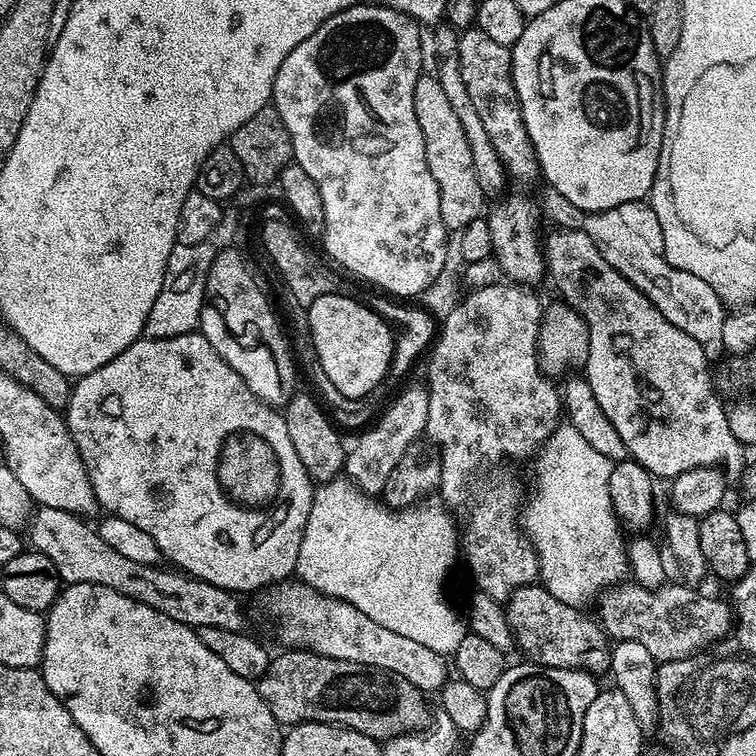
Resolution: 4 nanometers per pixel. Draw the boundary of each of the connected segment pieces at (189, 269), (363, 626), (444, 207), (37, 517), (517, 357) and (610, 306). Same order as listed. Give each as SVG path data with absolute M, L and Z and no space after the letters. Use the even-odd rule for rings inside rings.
M211 243L198 246L176 244L166 262L166 274L162 278L162 290L158 290L158 298L154 298L154 306L150 306L150 318L146 318L144 336L153 340L174 338L187 332L195 332L200 326L200 315L204 309L206 294L206 278L210 274L210 266L214 262L217 249Z
M298 578L281 580L267 589L263 596L264 608L272 615L276 636L284 643L285 649L317 652L326 658L381 668L384 672L406 678L406 682L425 694L439 693L450 679L450 664L445 657L422 646L422 642L414 642L414 638L394 634L394 630L374 622L374 618L366 618L358 606L322 594Z
M422 74L418 78L414 86L414 114L418 114L422 142L426 142L426 166L430 166L430 174L434 174L434 182L438 184L438 210L442 216L442 222L449 233L459 234L469 226L470 222L482 216L485 211L486 197L482 186L478 186L478 177L474 175L474 158L470 155L470 142L466 142L466 130L462 130L462 122L458 122L454 105L442 90L439 75Z
M40 506L33 511L26 525L27 543L35 551L46 554L50 562L54 562L65 585L110 586L110 590L118 590L139 604L154 606L154 610L166 614L166 618L174 618L174 622L189 624L197 630L202 626L222 626L222 630L245 631L244 608L240 605L241 597L237 593L228 592L205 580L197 580L186 572L168 566L143 564L131 558L122 558L118 550L102 542L95 527L90 528L82 520L85 519L77 513Z
M501 282L494 286L482 286L481 288L471 289L465 300L460 300L448 312L444 324L439 325L438 335L427 353L428 360L428 427L426 436L434 445L440 454L440 487L438 496L441 501L453 513L465 512L468 515L468 521L462 524L462 531L458 536L458 544L462 549L462 560L468 563L468 572L472 575L475 591L486 594L494 598L497 602L507 601L508 597L527 584L537 583L540 574L540 563L536 557L536 551L532 549L532 543L524 534L521 521L518 517L522 512L522 496L520 500L520 484L512 477L512 472L504 468L504 464L516 464L519 460L528 460L532 455L539 453L544 444L552 437L552 431L558 427L562 420L562 396L558 388L552 384L553 381L545 376L544 371L540 368L540 354L536 350L538 334L540 333L540 318L542 315L542 303L535 296L531 287L523 284L513 284L511 282Z
M568 228L552 230L548 241L545 244L543 241L542 255L546 261L547 275L550 280L552 276L560 291L559 299L572 307L588 324L586 377L591 390L594 390L598 406L613 423L629 457L640 463L653 478L675 478L688 470L715 469L717 466L725 477L739 477L746 468L746 448L738 442L738 438L734 438L734 430L730 430L728 408L716 393L716 384L708 369L710 361L703 353L702 346L664 319L646 294L640 293L606 262L606 258L602 258L586 233Z

